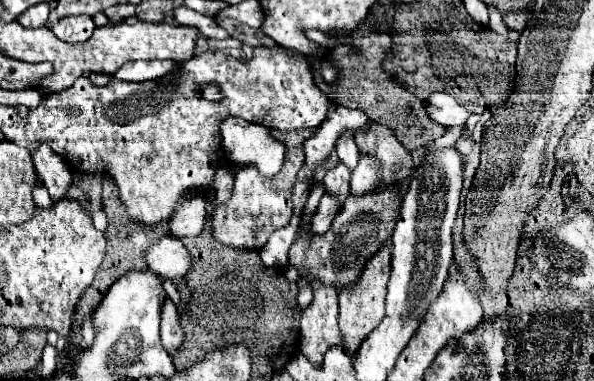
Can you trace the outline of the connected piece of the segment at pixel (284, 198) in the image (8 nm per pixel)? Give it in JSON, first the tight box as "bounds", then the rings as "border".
{"bounds":[212,129,314,249],"border":[[[301,129],[282,133],[282,131],[270,131],[274,133],[274,139],[280,143],[286,143],[286,159],[282,171],[270,179],[262,177],[258,169],[244,167],[234,175],[234,189],[232,197],[218,205],[212,219],[212,235],[216,241],[228,245],[228,247],[244,247],[244,249],[262,249],[268,241],[268,237],[280,229],[286,227],[292,219],[292,185],[296,180],[296,173],[304,165],[305,156],[302,143],[314,135],[314,129]]]}

